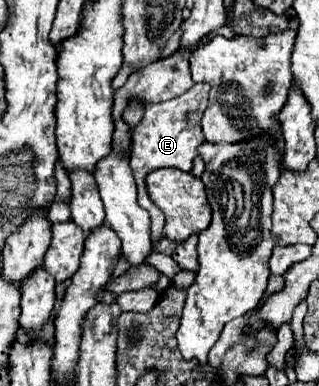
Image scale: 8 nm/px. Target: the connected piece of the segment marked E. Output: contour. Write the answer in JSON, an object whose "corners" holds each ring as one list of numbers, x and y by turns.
{"corners":[[195,83,187,93,179,95,179,97,173,97,173,99,161,101,161,103,147,103,143,119,133,129,129,167,131,167,131,173,133,173,137,189,139,189,139,205,143,209,147,209,151,215,153,243,159,241,163,235,163,213,153,203,149,203,149,195,145,189,145,177,147,177,147,173,151,173,159,167,179,167,183,171,191,171,193,159,197,157,197,147,205,141,199,121,207,107,207,95,209,95,209,85]]}

